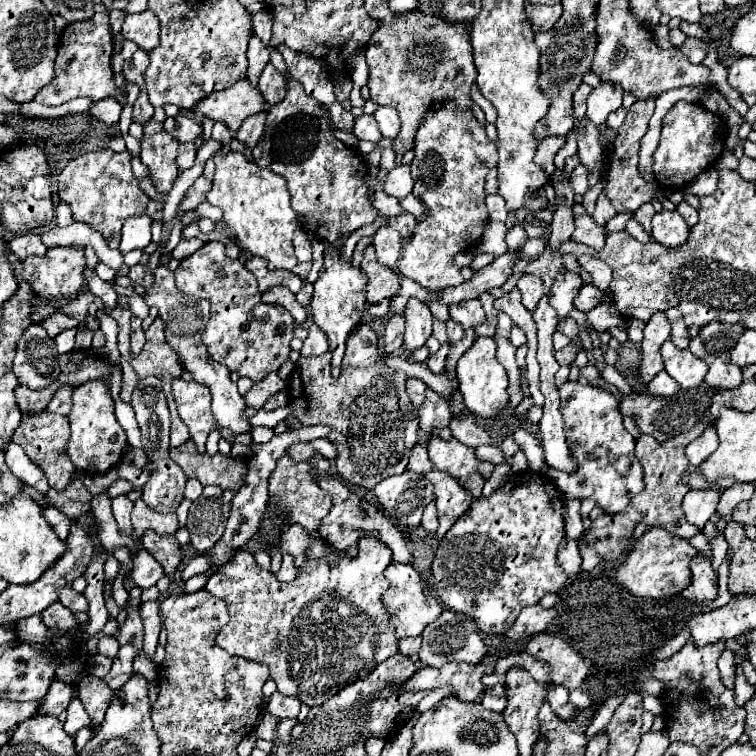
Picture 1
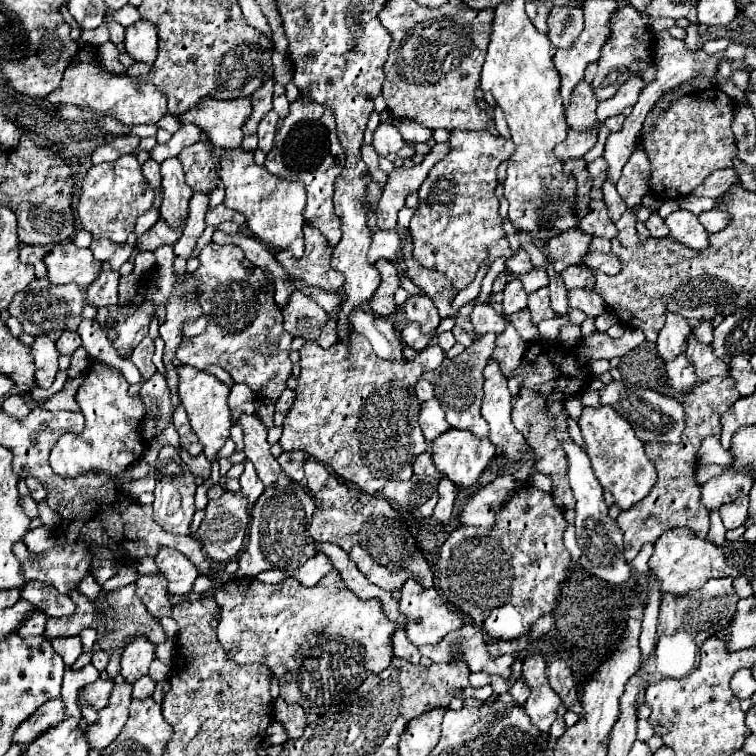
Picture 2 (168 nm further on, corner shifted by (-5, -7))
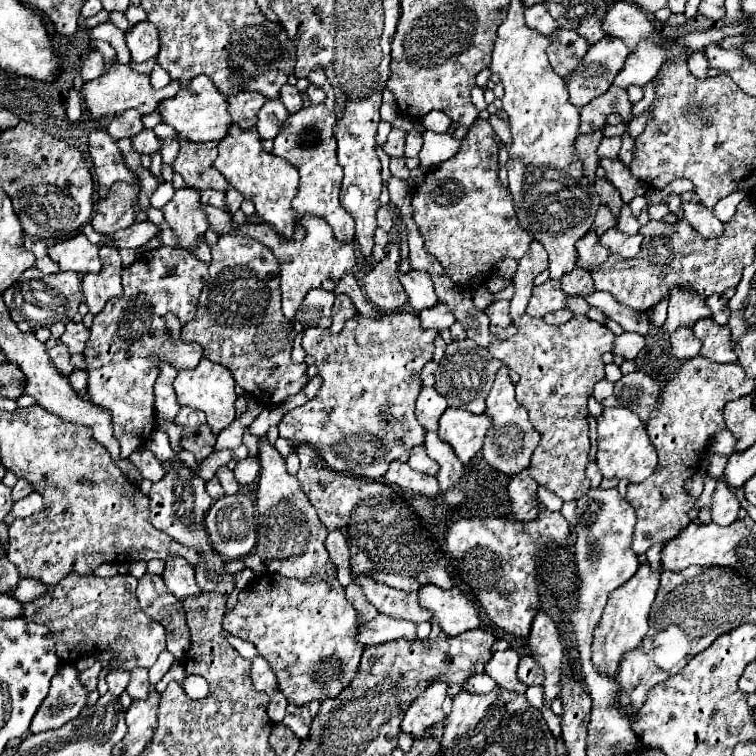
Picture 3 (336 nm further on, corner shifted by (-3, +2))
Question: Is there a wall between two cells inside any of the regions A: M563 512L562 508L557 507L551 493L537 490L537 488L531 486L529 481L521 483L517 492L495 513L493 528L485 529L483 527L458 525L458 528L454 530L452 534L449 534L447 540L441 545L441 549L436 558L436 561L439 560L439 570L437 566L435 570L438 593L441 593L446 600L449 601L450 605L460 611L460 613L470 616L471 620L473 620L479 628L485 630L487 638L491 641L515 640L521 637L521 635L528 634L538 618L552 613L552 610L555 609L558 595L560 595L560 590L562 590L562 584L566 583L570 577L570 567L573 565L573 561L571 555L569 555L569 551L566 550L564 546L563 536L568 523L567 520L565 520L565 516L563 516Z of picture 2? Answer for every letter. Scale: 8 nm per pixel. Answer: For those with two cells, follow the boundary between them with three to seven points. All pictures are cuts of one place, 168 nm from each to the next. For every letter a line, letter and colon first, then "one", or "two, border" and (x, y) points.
A: one

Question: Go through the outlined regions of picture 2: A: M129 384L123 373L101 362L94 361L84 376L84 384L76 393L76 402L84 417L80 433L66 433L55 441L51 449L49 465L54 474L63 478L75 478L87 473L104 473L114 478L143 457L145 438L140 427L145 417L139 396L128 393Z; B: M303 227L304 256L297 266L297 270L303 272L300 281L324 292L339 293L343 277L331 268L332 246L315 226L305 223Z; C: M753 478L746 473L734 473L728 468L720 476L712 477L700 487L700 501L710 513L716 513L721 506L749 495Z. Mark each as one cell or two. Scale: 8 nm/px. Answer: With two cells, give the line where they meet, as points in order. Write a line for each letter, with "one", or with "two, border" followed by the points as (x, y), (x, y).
A: one
B: one
C: one

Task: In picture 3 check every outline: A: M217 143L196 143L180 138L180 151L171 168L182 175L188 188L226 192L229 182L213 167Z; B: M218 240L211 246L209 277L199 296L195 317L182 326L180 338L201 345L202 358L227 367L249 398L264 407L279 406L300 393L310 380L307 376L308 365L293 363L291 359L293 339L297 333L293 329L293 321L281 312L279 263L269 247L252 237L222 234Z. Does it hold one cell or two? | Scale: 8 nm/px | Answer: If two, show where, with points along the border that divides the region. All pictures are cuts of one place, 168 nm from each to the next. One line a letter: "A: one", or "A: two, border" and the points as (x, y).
A: one
B: one

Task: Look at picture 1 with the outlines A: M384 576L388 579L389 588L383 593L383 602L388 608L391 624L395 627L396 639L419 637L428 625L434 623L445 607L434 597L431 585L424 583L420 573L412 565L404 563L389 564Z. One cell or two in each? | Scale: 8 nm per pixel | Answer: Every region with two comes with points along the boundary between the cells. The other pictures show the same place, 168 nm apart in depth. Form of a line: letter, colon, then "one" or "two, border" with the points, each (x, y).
A: one

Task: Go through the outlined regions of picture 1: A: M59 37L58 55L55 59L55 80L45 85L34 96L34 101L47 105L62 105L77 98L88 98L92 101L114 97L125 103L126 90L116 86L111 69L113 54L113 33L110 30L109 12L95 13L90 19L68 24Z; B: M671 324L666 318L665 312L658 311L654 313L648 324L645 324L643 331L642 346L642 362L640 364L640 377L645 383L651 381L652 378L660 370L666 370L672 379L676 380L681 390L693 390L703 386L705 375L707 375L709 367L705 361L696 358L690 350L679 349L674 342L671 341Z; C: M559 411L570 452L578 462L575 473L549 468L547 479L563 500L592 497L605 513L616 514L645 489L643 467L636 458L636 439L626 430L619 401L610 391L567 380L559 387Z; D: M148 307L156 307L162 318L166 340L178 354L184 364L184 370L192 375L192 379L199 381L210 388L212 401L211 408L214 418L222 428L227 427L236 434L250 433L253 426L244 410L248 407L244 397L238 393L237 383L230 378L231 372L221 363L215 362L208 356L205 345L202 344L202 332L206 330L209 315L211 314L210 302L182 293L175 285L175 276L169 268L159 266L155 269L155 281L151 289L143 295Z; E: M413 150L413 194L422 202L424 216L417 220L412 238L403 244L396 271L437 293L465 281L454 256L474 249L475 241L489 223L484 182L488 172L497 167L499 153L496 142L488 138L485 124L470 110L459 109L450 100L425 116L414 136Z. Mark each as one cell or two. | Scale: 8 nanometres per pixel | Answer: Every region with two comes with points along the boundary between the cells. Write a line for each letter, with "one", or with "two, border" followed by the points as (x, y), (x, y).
A: one
B: two, border (670, 338), (660, 348), (660, 357), (663, 360), (664, 369)
C: one
D: one
E: one

